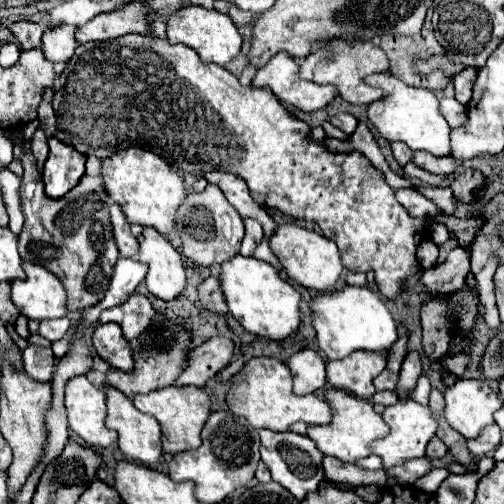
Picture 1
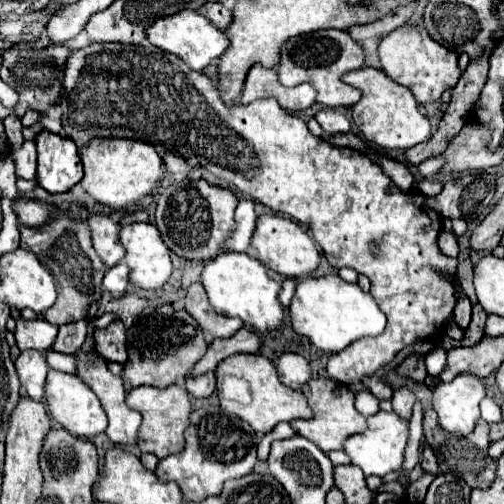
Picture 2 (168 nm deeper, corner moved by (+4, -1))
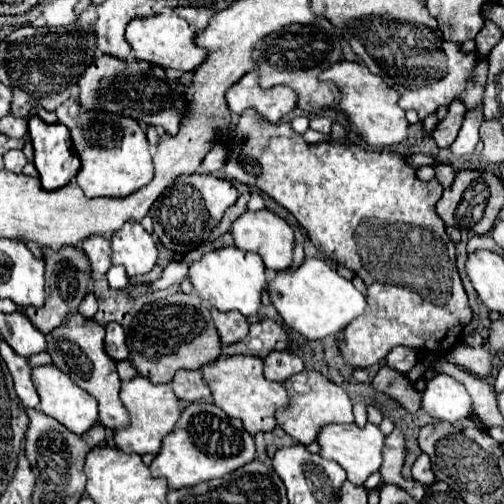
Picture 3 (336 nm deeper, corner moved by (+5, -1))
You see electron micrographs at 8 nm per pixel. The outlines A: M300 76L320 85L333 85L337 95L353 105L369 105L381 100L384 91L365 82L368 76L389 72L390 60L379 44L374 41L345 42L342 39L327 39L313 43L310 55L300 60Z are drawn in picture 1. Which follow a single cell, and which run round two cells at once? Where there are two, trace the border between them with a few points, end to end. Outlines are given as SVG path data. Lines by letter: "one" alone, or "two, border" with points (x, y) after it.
A: one

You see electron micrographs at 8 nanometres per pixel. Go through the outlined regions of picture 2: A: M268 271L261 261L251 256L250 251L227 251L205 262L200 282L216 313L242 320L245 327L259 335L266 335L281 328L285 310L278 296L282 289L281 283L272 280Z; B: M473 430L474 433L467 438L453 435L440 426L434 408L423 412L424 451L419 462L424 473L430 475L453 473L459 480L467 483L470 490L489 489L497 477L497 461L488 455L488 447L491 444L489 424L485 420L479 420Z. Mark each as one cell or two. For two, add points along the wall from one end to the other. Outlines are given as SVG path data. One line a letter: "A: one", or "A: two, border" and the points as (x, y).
A: one
B: two, border (424, 444), (426, 443), (430, 447), (436, 459), (439, 473)

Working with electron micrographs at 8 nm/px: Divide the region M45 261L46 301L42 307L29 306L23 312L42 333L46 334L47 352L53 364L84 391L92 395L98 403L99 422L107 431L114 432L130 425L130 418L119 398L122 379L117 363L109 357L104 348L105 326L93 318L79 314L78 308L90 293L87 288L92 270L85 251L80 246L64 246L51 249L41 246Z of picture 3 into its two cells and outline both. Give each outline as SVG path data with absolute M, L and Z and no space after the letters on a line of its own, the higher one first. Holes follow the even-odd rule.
M41 246L41 252L46 266L46 301L42 307L29 306L24 308L23 312L36 329L46 334L65 325L70 313L78 312L79 305L90 293L87 284L93 272L90 268L90 261L80 246L64 246L56 250Z
M79 312L70 313L65 325L46 333L47 352L53 364L84 391L92 395L98 403L99 422L107 431L114 432L130 425L130 418L119 398L122 379L118 374L117 363L109 357L104 348L105 326L86 318Z

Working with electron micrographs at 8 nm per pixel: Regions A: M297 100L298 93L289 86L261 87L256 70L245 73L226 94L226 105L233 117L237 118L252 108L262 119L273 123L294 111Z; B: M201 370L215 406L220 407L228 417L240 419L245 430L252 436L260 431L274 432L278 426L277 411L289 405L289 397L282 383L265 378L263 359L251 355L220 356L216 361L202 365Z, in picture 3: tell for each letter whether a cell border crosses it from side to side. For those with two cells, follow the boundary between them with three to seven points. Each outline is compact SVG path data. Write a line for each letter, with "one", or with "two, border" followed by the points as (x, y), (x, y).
A: one
B: one

